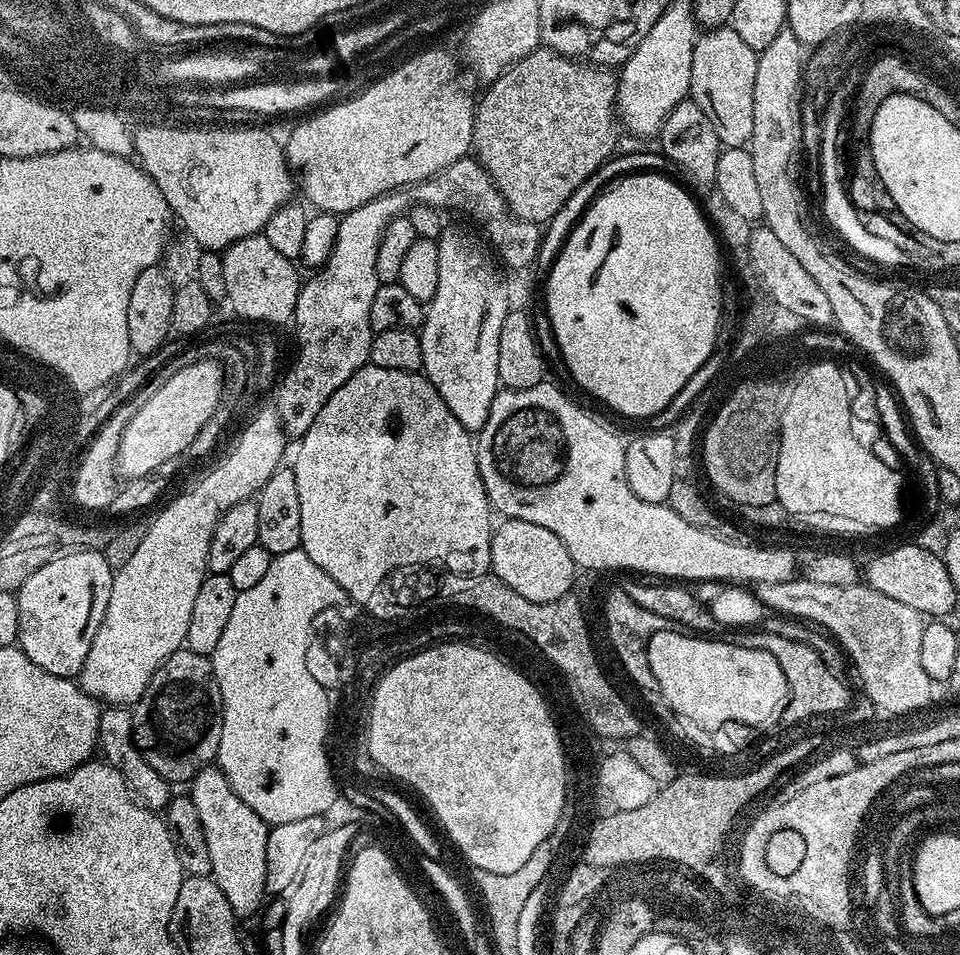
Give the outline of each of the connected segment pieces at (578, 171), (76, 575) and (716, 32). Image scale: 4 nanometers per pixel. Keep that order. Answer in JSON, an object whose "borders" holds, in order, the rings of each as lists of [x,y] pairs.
{"borders":[[[[541,46],[485,87],[488,89],[484,97],[481,95],[476,102],[472,131],[474,156],[488,171],[515,216],[547,225],[554,214],[566,206],[566,198],[570,198],[590,174],[612,159],[617,151],[616,139],[622,133],[616,110],[617,83],[617,73],[611,67],[581,62]]],[[[68,550],[63,554],[57,554],[52,559],[46,561],[38,570],[34,570],[30,574],[30,578],[26,578],[26,582],[21,585],[15,593],[18,602],[18,647],[20,651],[26,654],[26,658],[30,658],[30,662],[34,662],[34,666],[42,666],[42,670],[46,670],[55,676],[67,676],[69,678],[79,677],[82,666],[86,660],[86,654],[90,654],[90,646],[94,634],[98,630],[98,626],[102,622],[102,618],[106,612],[106,602],[110,602],[110,590],[112,589],[112,577],[114,570],[106,562],[103,551],[100,550]]],[[[730,26],[707,29],[697,39],[690,70],[690,99],[710,118],[724,148],[743,148],[754,134],[754,74],[758,53]]]]}

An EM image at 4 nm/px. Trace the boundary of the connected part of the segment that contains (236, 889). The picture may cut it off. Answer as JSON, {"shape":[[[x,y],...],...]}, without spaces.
{"shape":[[[219,766],[201,768],[190,782],[190,795],[198,809],[202,830],[206,830],[206,847],[210,849],[212,879],[218,890],[226,894],[226,902],[236,911],[237,917],[259,913],[266,904],[266,838],[269,825],[230,786]]]}

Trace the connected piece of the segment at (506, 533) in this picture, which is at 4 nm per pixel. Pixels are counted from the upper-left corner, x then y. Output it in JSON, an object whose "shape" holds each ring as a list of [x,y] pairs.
{"shape":[[[505,521],[505,525],[497,529],[499,535],[494,535],[493,548],[496,571],[500,572],[500,576],[508,580],[512,587],[520,589],[524,596],[534,600],[549,600],[563,592],[569,581],[577,583],[578,569],[570,558],[570,550],[566,550],[558,534],[550,534],[546,526],[534,526],[534,522],[519,524],[516,521]]]}

